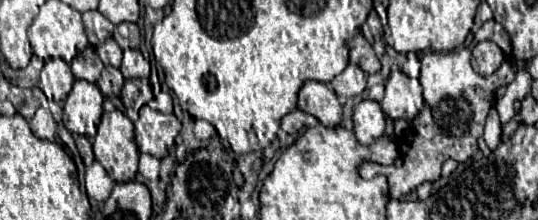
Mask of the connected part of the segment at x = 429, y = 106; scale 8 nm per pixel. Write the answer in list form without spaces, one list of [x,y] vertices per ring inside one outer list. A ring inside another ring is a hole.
[[[486,21],[478,33],[476,43],[480,41],[494,41],[504,51],[504,63],[498,67],[496,73],[482,77],[474,73],[470,65],[470,47],[450,53],[428,53],[422,57],[420,69],[420,85],[424,89],[424,107],[410,121],[410,149],[402,149],[402,167],[383,169],[374,161],[362,161],[358,167],[360,177],[372,179],[378,173],[386,176],[389,187],[389,196],[401,199],[415,190],[424,181],[436,181],[440,177],[440,167],[446,159],[456,159],[458,163],[468,161],[478,151],[478,137],[482,137],[484,121],[494,105],[496,97],[494,91],[500,85],[508,85],[514,79],[512,67],[512,43],[504,27],[496,21]]]

